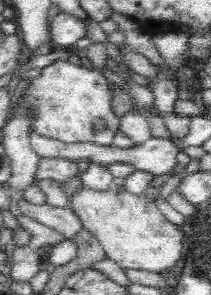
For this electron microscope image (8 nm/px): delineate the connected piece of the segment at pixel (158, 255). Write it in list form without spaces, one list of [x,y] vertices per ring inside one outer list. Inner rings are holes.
[[[82,187],[70,200],[71,209],[79,216],[83,222],[83,227],[99,240],[106,256],[111,261],[115,261],[121,269],[168,274],[181,261],[183,230],[179,225],[169,222],[157,210],[153,201],[145,200],[142,195],[131,194],[126,189],[120,192],[117,187],[111,187],[102,192],[91,191]]]

